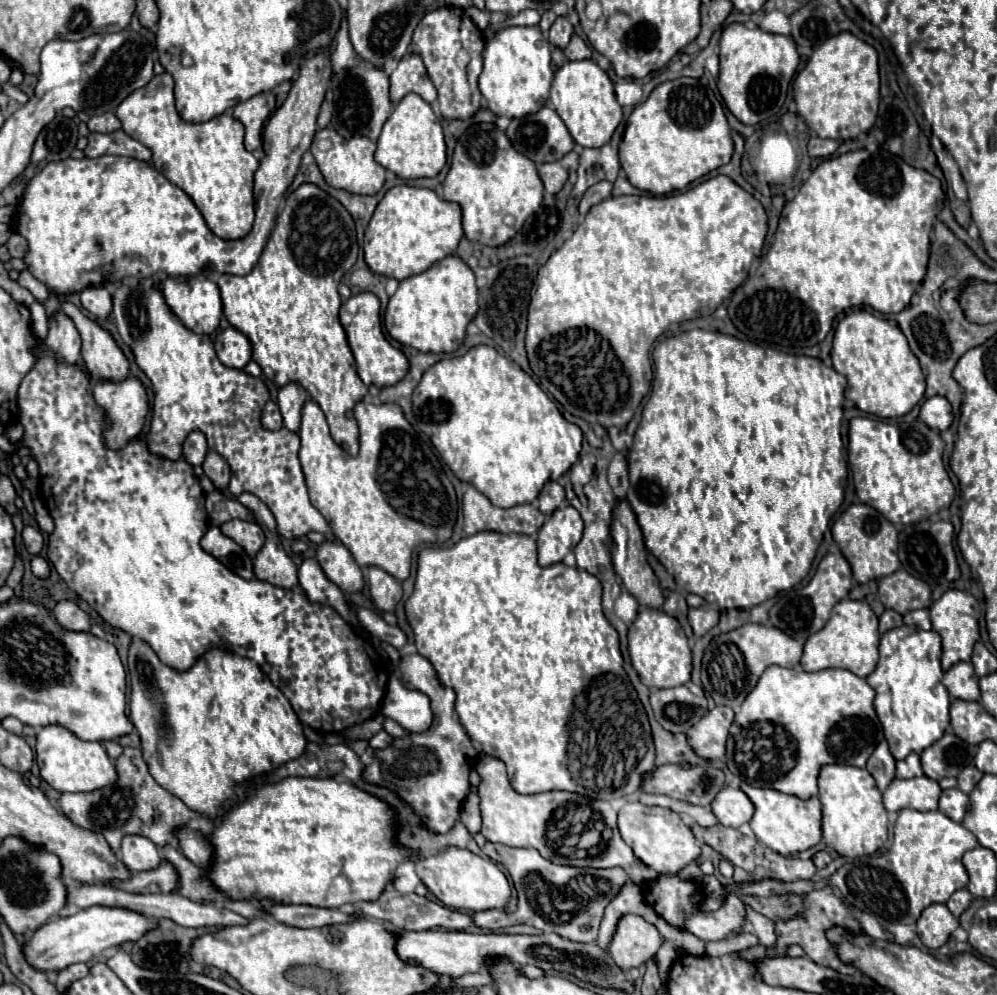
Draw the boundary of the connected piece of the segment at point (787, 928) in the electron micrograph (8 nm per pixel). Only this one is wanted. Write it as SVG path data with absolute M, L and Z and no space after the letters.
M823 886L819 890L811 890L805 894L803 898L803 904L805 904L805 910L795 914L793 918L777 918L775 922L775 934L777 934L777 942L775 946L767 946L765 948L765 954L767 958L777 958L777 956L785 956L787 954L787 946L791 944L799 944L805 954L821 964L821 966L827 966L827 968L833 968L835 972L841 972L841 974L849 974L849 972L857 972L857 968L853 964L845 964L839 956L837 956L837 948L827 940L825 932L833 926L841 926L845 930L849 930L853 936L857 934L863 934L863 928L859 926L859 922L853 918L851 910L841 902L841 898L833 892L831 886Z

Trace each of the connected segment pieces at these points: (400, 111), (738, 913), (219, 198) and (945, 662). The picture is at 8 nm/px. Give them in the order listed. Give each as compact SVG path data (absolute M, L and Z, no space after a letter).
M409 92L395 104L395 110L387 118L379 134L375 160L401 178L431 178L437 176L445 166L447 148L443 140L443 128L437 122L431 106L419 94Z
M737 894L727 896L725 906L715 912L695 912L685 918L683 930L695 934L705 942L723 940L729 934L741 932L745 924L745 904Z
M169 72L153 76L145 88L131 92L117 106L115 114L121 120L123 130L153 152L153 168L195 202L213 234L225 240L249 234L255 218L253 174L259 160L245 150L245 126L237 118L221 114L199 124L181 120L175 110L173 78Z
M947 590L931 608L929 616L933 622L933 630L941 634L943 638L943 656L941 656L941 666L943 670L949 670L953 664L961 660L971 660L971 652L975 642L979 640L979 602L961 590Z

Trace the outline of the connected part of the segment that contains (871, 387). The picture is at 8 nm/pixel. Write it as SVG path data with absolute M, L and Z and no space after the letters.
M865 310L843 316L834 333L831 360L833 368L847 378L845 398L855 402L863 412L879 418L899 418L911 412L911 408L923 398L925 376L905 340L905 334L897 326L891 326L887 320Z

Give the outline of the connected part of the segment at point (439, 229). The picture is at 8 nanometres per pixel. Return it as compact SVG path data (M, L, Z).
M399 184L385 192L365 230L365 262L377 274L405 280L413 272L425 272L433 260L455 254L461 238L461 206L457 202L441 200L429 188Z

